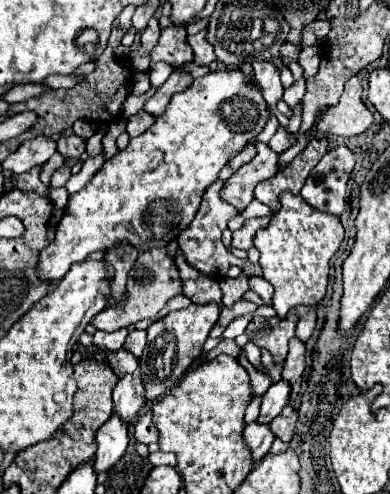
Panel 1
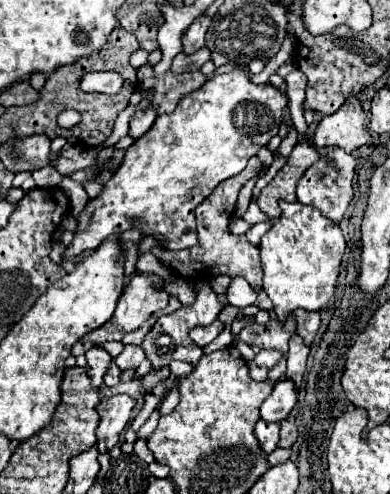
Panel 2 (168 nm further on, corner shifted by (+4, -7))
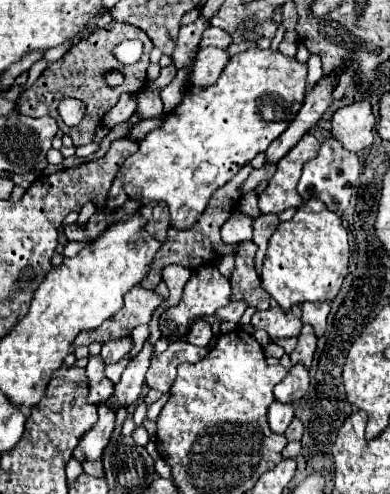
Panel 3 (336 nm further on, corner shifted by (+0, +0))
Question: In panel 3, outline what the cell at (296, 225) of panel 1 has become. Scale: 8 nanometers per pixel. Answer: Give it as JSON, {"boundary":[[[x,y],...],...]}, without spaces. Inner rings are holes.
{"boundary":[[[310,199],[296,209],[290,221],[282,221],[272,233],[260,281],[286,313],[292,305],[304,301],[332,301],[348,273],[348,255],[348,233],[342,219],[326,209],[322,201]]]}

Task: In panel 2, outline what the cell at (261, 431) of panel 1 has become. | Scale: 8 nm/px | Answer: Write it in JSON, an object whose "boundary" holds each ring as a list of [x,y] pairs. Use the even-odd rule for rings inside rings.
{"boundary":[[[258,420],[256,430],[254,430],[258,442],[262,444],[264,452],[274,452],[274,448],[278,446],[278,438],[280,438],[280,424],[278,422],[264,422]]]}

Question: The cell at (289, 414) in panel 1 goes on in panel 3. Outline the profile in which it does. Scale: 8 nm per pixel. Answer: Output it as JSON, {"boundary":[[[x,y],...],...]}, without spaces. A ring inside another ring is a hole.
{"boundary":[[[294,417],[292,423],[288,425],[288,429],[286,429],[284,435],[286,435],[288,441],[298,441],[298,439],[302,437],[302,421],[300,421],[298,417]]]}

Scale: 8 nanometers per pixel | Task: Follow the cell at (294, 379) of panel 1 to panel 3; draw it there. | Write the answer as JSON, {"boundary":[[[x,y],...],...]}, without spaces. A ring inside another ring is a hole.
{"boundary":[[[304,325],[300,335],[298,335],[298,345],[296,349],[290,353],[290,359],[292,363],[302,363],[306,365],[306,369],[310,367],[312,363],[312,355],[316,351],[316,335],[314,335],[314,329],[310,325]]]}

